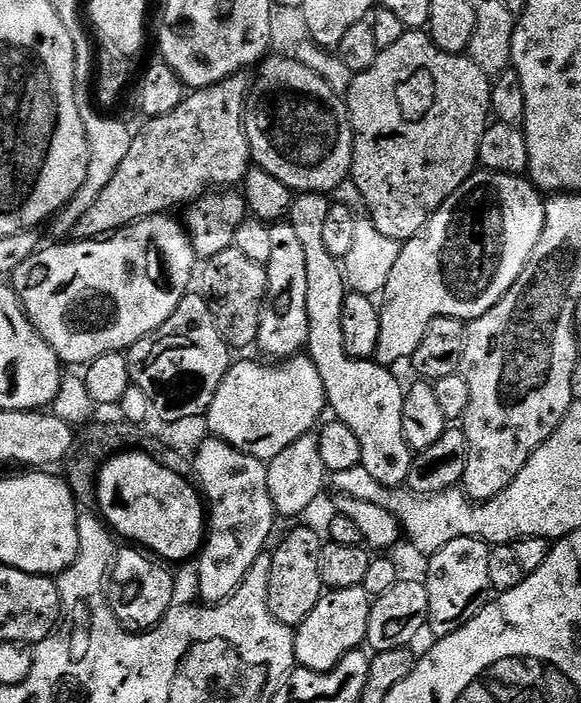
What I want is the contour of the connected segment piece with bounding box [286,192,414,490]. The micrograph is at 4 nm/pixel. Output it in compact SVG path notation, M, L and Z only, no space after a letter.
M301 192L293 195L292 205L288 207L287 223L294 226L294 234L299 239L303 253L306 254L306 318L308 319L308 342L306 355L312 359L318 372L318 378L322 380L327 407L335 419L350 426L354 438L358 440L360 447L360 467L374 478L382 486L389 490L399 489L407 485L410 466L414 455L413 449L402 438L402 402L404 401L405 385L400 385L400 380L395 376L391 367L377 364L372 358L357 358L350 356L344 349L342 342L341 312L346 295L344 273L337 257L326 250L322 243L322 225L326 222L328 205L327 195L318 192Z

